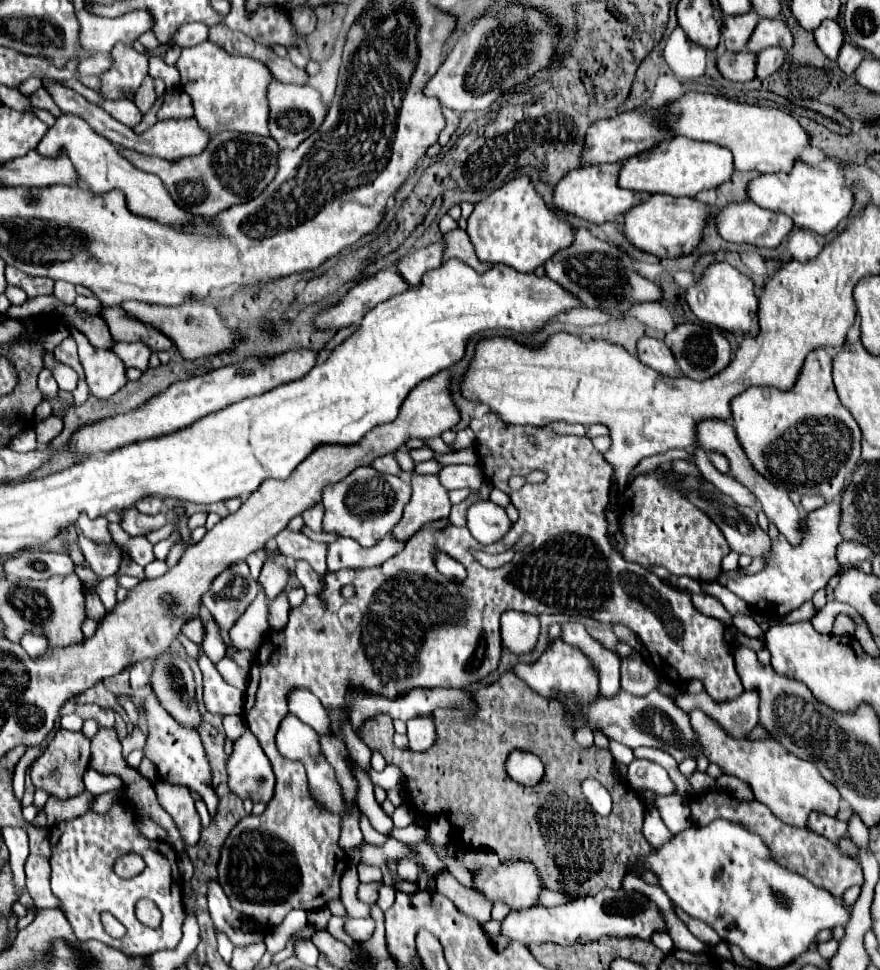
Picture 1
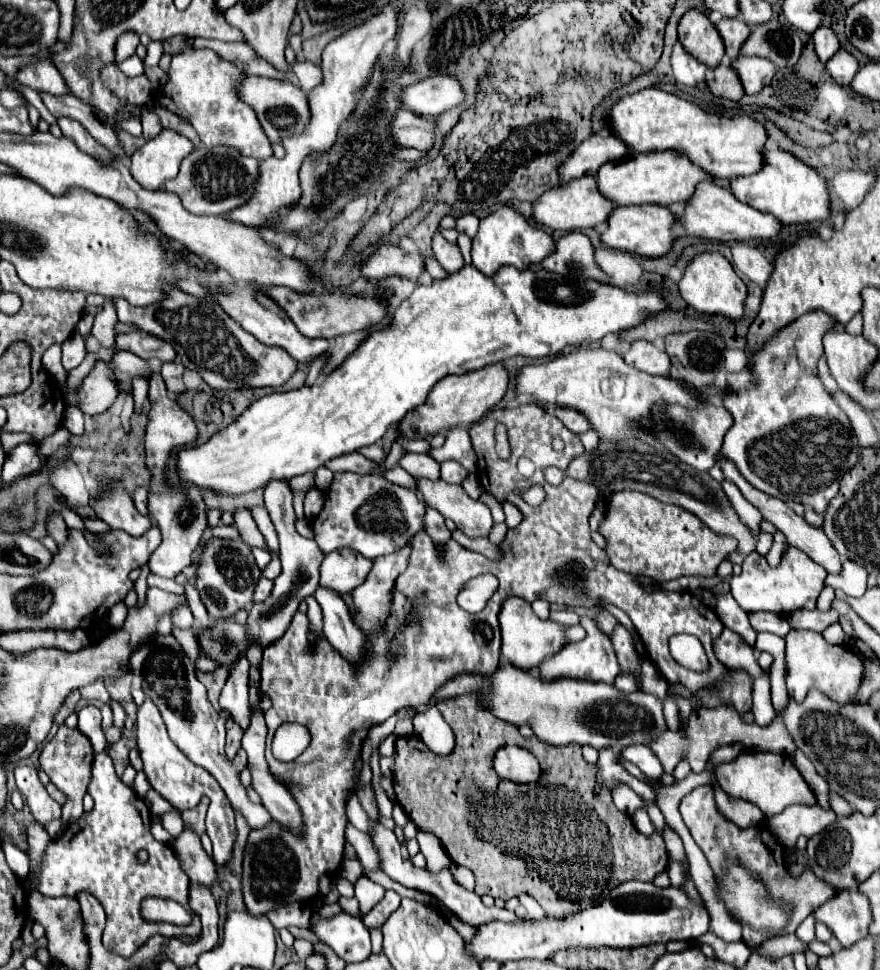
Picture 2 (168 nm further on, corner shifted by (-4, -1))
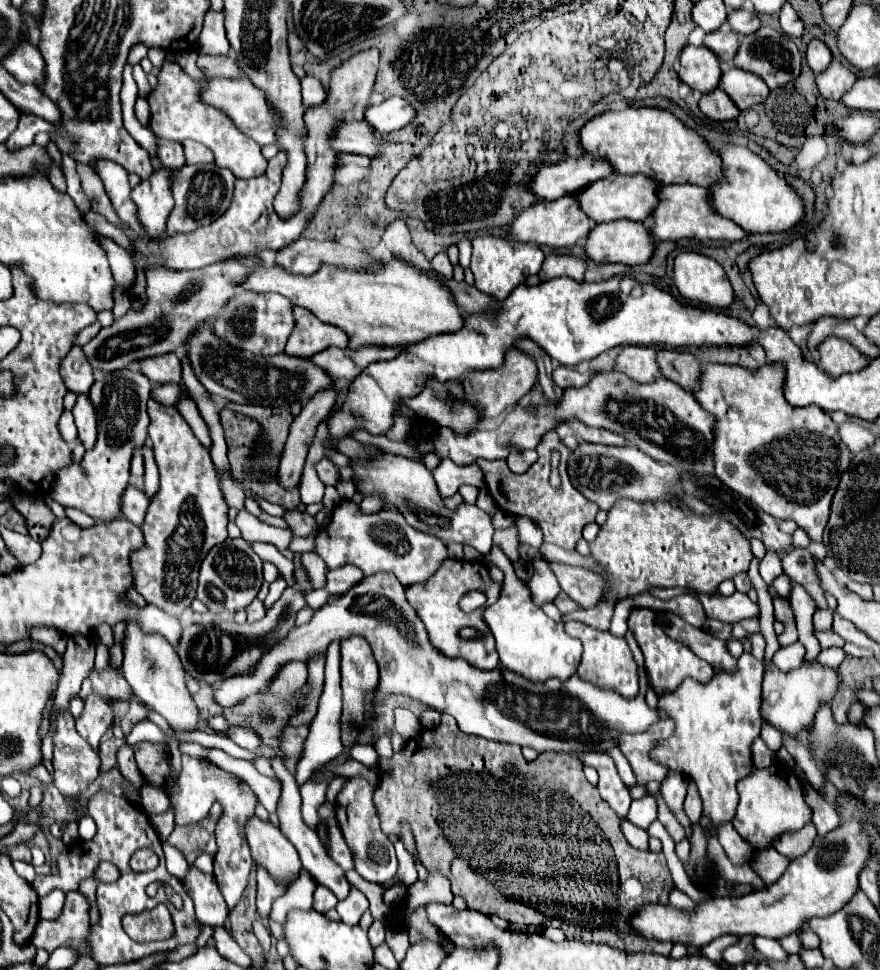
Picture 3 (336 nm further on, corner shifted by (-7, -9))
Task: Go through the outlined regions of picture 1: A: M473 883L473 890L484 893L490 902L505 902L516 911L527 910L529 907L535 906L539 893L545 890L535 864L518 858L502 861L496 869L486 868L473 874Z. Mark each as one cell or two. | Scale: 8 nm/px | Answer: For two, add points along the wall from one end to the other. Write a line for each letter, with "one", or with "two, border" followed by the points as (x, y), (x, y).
A: one

